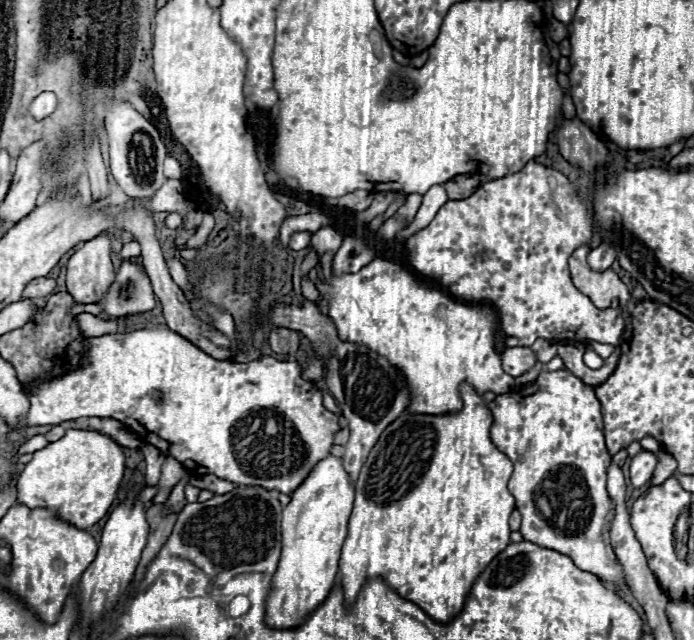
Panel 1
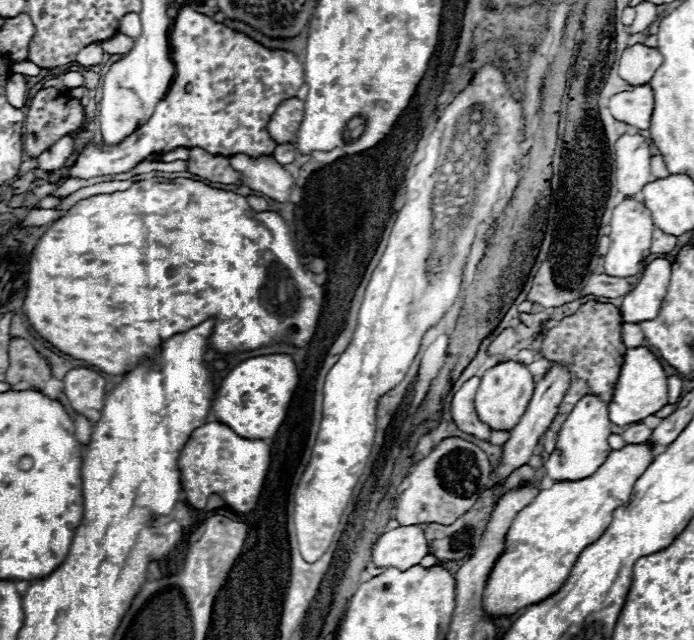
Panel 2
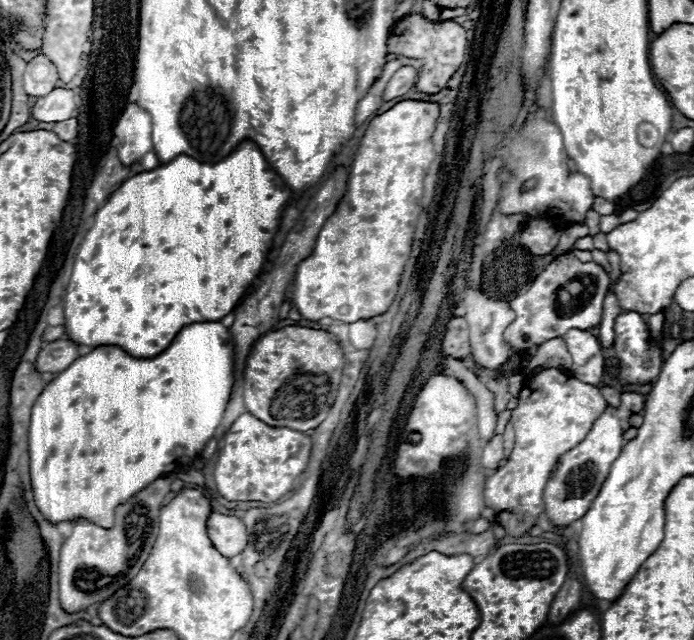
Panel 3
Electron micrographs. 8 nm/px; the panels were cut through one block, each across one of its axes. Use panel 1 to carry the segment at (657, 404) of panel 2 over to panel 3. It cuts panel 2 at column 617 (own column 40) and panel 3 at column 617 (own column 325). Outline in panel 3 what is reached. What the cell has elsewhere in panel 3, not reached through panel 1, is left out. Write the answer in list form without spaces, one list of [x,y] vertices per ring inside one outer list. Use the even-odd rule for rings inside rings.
[[[636,390],[622,392],[620,406],[614,408],[608,404],[606,410],[594,420],[586,438],[558,458],[558,464],[552,470],[550,482],[546,484],[546,492],[544,492],[546,514],[556,526],[568,526],[570,522],[582,518],[590,510],[592,500],[598,496],[604,480],[608,478],[612,462],[620,456],[626,444],[622,436],[630,428],[630,416],[640,414],[642,410],[644,410],[644,396],[640,392]]]

